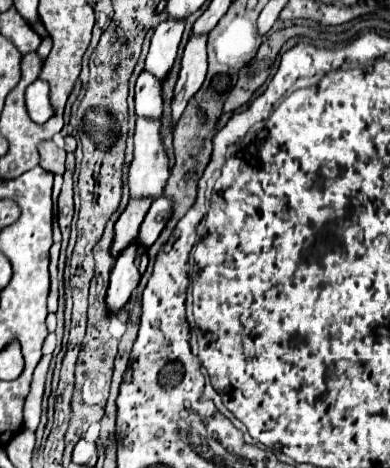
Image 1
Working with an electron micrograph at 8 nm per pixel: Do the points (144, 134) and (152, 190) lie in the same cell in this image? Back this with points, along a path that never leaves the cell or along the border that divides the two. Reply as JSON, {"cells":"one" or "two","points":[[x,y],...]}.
{"cells":"one","points":[[148,162]]}

